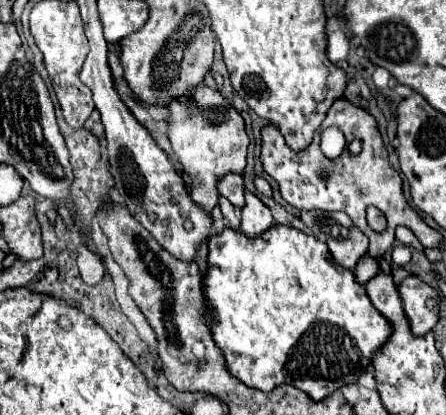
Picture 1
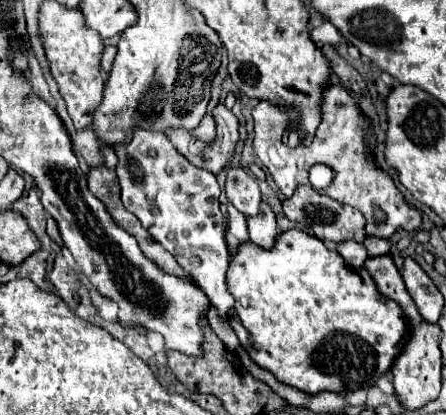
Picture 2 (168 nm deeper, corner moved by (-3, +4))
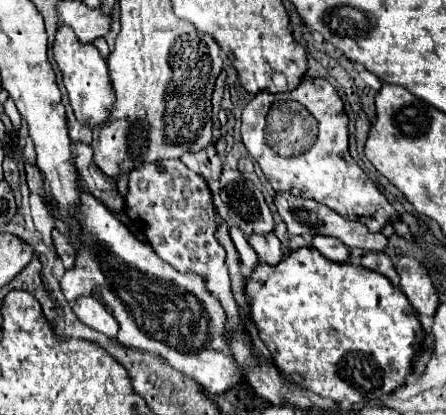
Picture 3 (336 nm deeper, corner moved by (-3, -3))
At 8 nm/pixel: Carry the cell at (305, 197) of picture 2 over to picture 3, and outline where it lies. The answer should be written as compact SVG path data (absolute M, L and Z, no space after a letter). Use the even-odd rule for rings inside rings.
M277 192L275 194L275 206L279 216L283 218L283 222L287 224L289 234L299 234L299 236L315 236L315 234L323 234L323 236L333 236L339 238L347 248L363 248L364 251L384 251L388 244L388 238L385 238L381 232L373 234L367 230L365 224L357 222L357 220L347 220L343 216L339 216L337 212L333 212L331 208L327 208L325 204L319 204L315 200L309 198L299 198L293 196L291 192Z

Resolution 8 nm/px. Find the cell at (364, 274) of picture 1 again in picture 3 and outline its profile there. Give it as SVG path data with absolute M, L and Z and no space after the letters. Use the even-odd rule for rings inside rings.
M313 236L313 248L319 250L325 258L329 258L333 262L347 262L349 260L347 246L331 236Z

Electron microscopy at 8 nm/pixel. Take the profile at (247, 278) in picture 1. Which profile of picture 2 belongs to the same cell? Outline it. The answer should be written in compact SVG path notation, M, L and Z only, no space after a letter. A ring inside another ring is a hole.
M299 229L283 231L273 249L261 249L251 241L241 243L229 259L227 289L235 297L229 321L241 347L261 369L271 371L277 381L305 393L349 391L351 365L353 389L371 387L383 373L389 371L391 361L403 347L399 343L407 325L399 305L377 291L369 273L361 271L359 275L359 271L349 271L337 251L327 249L321 239Z

